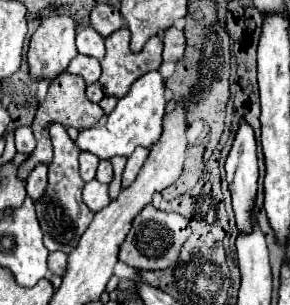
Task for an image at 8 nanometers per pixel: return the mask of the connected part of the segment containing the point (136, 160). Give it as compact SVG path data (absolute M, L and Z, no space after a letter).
M139 146L139 150L135 150L135 152L127 158L127 166L125 166L125 172L123 172L123 186L121 186L121 188L127 188L127 186L133 184L135 176L137 176L139 170L143 168L143 164L145 164L149 152L151 152L151 148Z

